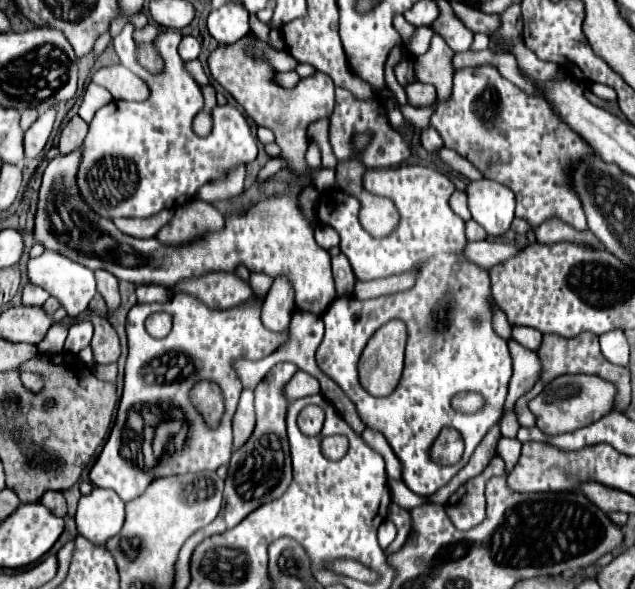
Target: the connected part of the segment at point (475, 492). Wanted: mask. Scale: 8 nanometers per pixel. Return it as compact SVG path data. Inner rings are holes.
M494 457L488 467L468 483L464 483L444 505L454 527L467 531L484 521L484 485L492 477L506 475L506 465L502 457Z

